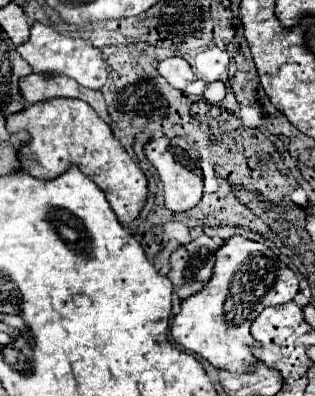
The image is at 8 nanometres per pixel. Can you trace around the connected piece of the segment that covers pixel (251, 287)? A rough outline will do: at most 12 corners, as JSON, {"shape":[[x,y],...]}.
{"shape":[[231,237],[171,337],[213,367],[247,373],[249,333],[299,291],[263,243]]}

